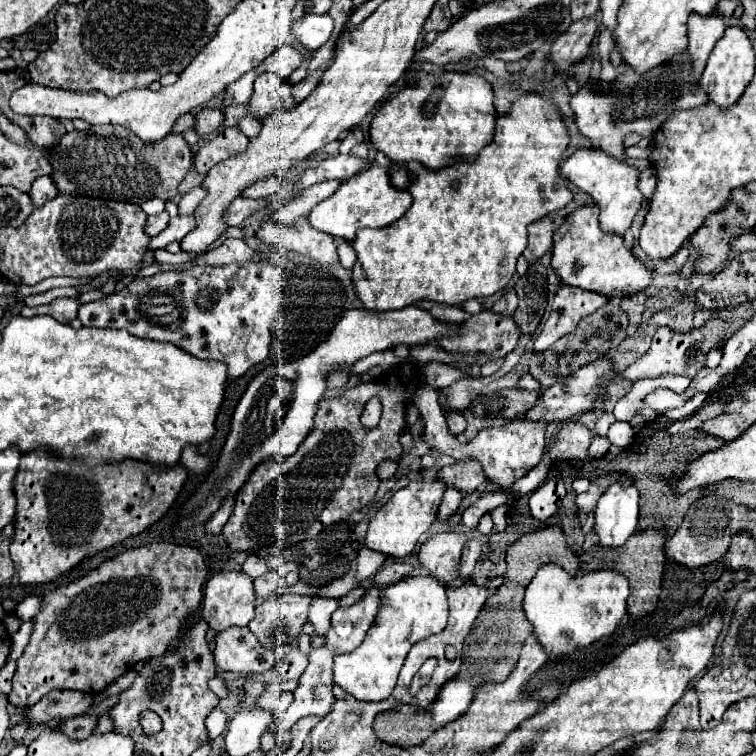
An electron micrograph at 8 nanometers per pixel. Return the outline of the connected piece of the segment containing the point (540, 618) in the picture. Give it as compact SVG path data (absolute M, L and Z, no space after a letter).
M542 564L532 582L526 588L524 612L534 624L534 632L548 654L572 654L576 648L584 648L602 636L610 636L626 614L628 580L614 570L594 570L586 574L570 576L558 564Z

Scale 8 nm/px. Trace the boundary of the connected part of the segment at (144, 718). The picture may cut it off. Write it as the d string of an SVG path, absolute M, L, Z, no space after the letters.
M146 710L140 716L140 726L142 726L142 730L144 730L146 736L154 736L154 734L158 734L162 730L162 720L160 720L160 716L156 712Z

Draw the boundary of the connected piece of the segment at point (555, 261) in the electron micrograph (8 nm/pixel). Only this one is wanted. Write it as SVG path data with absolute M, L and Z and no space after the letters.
M596 204L576 208L572 214L566 216L564 224L556 230L554 248L552 248L552 266L554 266L556 274L560 276L560 280L564 284L570 284L570 286L576 286L576 288L582 288L582 290L590 290L590 292L598 292L598 294L604 294L604 296L614 296L614 292L632 296L636 292L642 292L654 280L654 272L648 270L632 254L632 250L624 246L624 240L618 234L604 234L600 230L600 226L598 226L598 206Z

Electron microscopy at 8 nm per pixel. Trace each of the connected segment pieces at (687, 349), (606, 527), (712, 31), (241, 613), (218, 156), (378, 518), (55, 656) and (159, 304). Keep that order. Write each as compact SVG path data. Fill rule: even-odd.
M710 318L706 324L682 334L682 332L674 332L668 326L662 326L656 330L654 338L652 338L652 346L650 350L638 358L632 366L628 366L624 372L616 372L612 374L612 378L608 378L608 384L620 378L626 378L630 382L640 380L640 378L656 378L656 376L688 376L694 378L702 368L706 368L706 358L712 350L724 348L726 342L726 330L728 330L728 322L722 318Z
M626 480L614 482L598 500L594 510L594 532L600 536L602 546L622 546L638 526L638 490L624 486Z
M698 12L688 16L688 52L694 64L694 80L700 78L704 62L714 44L722 38L724 28L726 24L718 16L702 16Z
M228 570L228 572L214 572L204 586L204 600L202 600L202 616L208 620L214 632L222 632L230 626L248 626L250 618L254 618L256 608L256 594L254 594L254 578L250 578L242 570Z
M222 126L218 134L208 140L200 150L194 154L194 166L198 174L208 174L218 162L230 158L232 154L244 152L248 146L248 138L240 132L238 126Z
M440 478L410 480L408 486L396 490L392 494L392 498L370 520L370 528L366 534L366 546L372 550L378 550L378 552L384 552L388 556L396 556L396 558L404 558L404 556L412 554L418 538L436 520L444 490L446 490L446 484Z
M152 542L140 548L126 550L102 562L96 570L68 586L46 592L42 612L34 616L36 626L30 642L18 658L12 692L8 694L10 704L16 704L18 708L34 706L42 696L56 688L80 690L94 696L104 692L116 678L134 668L134 664L164 654L168 644L186 626L188 614L192 612L194 616L200 610L202 586L206 582L206 576L208 570L204 558L196 548Z
M266 264L192 266L136 278L120 292L82 304L78 318L84 326L124 328L140 338L172 342L198 358L220 360L228 366L228 380L236 380L268 356L270 328L282 306L280 282L282 270Z

